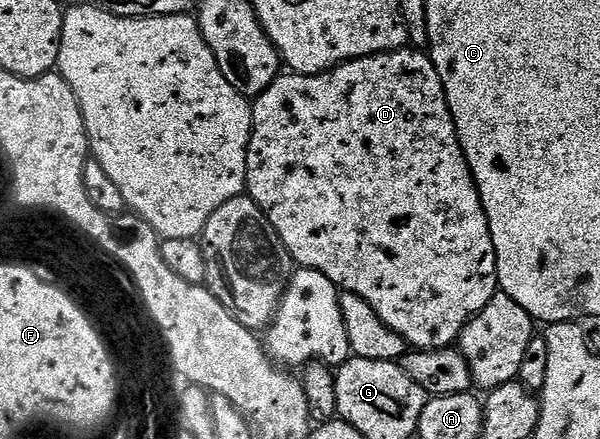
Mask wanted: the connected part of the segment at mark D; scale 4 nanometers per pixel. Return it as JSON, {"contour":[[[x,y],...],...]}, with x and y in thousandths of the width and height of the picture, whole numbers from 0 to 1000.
{"contour":[[[703,112],[635,116],[630,125],[610,125],[605,134],[583,134],[578,144],[567,144],[562,153],[550,155],[548,162],[538,162],[533,171],[470,166],[465,169],[453,196],[438,216],[428,219],[422,228],[420,241],[423,248],[423,282],[420,285],[420,312],[413,330],[410,431],[417,451],[427,458],[430,474],[443,490],[443,501],[455,513],[458,531],[463,533],[467,549],[480,567],[485,592],[498,610],[540,622],[540,631],[547,631],[547,640],[553,640],[572,665],[613,686],[613,695],[620,695],[620,704],[633,722],[633,731],[640,740],[652,745],[660,759],[667,759],[667,768],[673,768],[673,777],[685,793],[700,800],[730,800],[737,790],[762,784],[763,768],[770,761],[772,749],[777,747],[778,731],[793,713],[800,713],[807,704],[807,695],[813,695],[813,686],[820,686],[820,677],[832,670],[833,656],[830,649],[830,615],[827,613],[827,567],[820,558],[820,540],[813,522],[813,494],[803,474],[803,460],[797,446],[797,426],[790,417],[790,399],[783,390],[780,367],[770,346],[770,333],[767,330],[763,305],[753,276],[753,257],[747,248],[747,230],[740,221],[740,194],[733,185],[733,166],[727,166],[727,148],[720,148],[715,123]]]}

